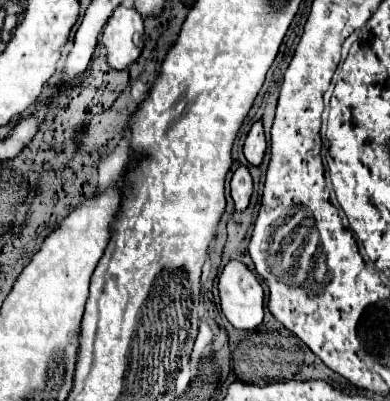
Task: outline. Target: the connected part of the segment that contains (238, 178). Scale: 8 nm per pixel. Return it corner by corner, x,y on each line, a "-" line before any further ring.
238,167
234,171
230,189
232,189
232,199
234,199
236,211
244,211
250,205
250,197
252,197
252,177
246,167

